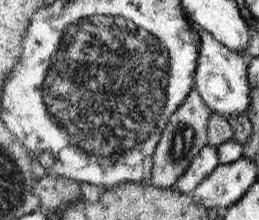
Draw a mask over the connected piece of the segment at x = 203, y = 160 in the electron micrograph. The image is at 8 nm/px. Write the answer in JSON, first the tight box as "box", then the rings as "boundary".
{"box":[177,145,221,193],"boundary":[[[208,145],[203,148],[191,164],[191,168],[179,178],[177,188],[184,193],[194,193],[197,187],[221,166],[220,151],[217,147]]]}

